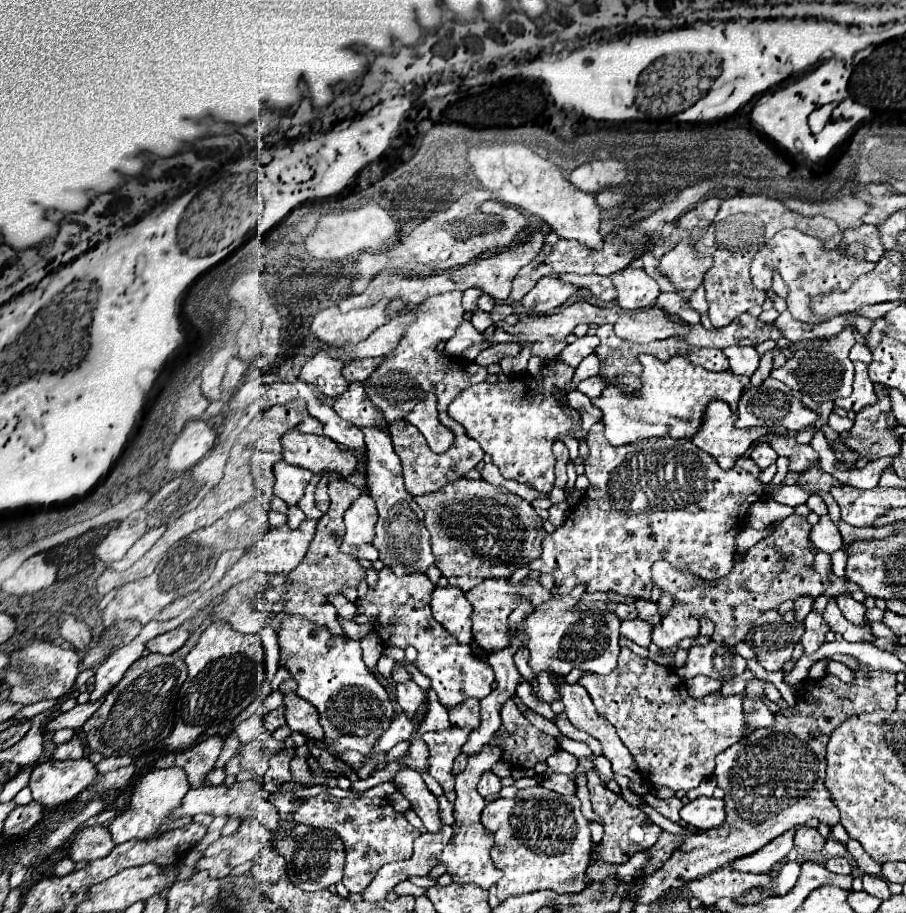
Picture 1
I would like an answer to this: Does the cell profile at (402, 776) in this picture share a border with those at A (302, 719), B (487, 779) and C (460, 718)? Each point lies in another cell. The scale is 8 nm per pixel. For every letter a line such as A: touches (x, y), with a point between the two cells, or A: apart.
A: apart
B: apart
C: apart

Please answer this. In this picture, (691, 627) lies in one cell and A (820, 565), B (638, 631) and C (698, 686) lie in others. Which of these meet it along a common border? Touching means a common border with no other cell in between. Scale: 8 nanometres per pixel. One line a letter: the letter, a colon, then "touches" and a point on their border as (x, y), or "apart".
A: touches (687, 608)
B: touches (650, 634)
C: apart

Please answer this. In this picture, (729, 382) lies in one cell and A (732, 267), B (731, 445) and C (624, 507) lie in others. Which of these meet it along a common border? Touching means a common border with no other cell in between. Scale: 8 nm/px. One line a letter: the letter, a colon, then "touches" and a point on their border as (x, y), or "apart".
A: apart
B: touches (706, 406)
C: touches (639, 439)

